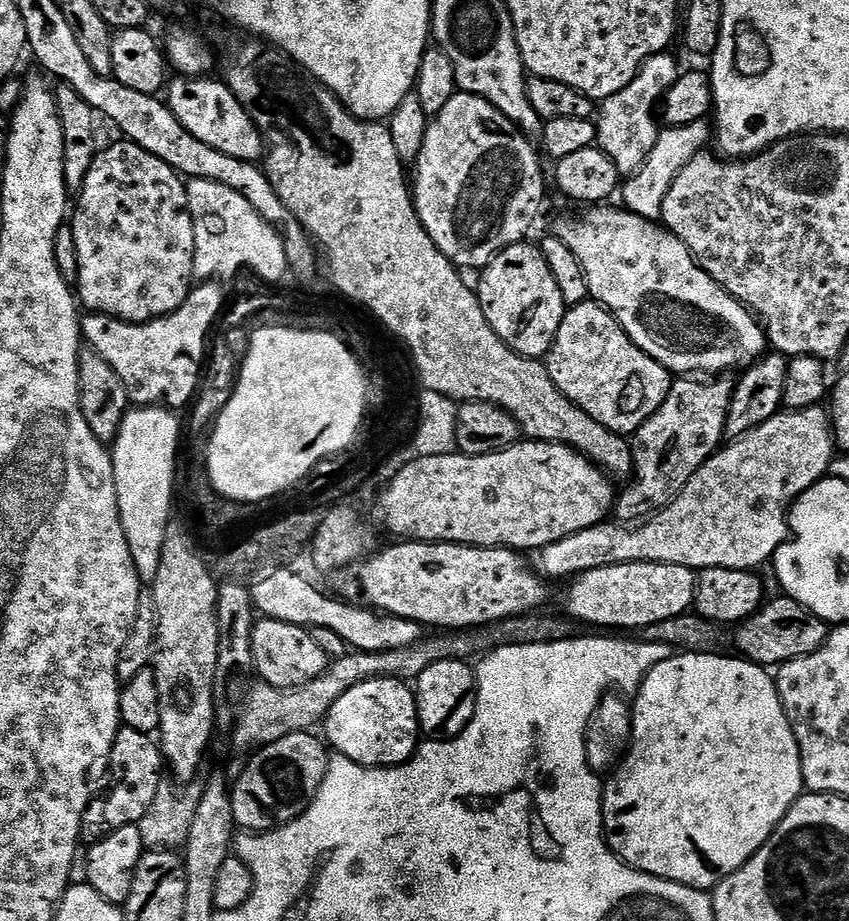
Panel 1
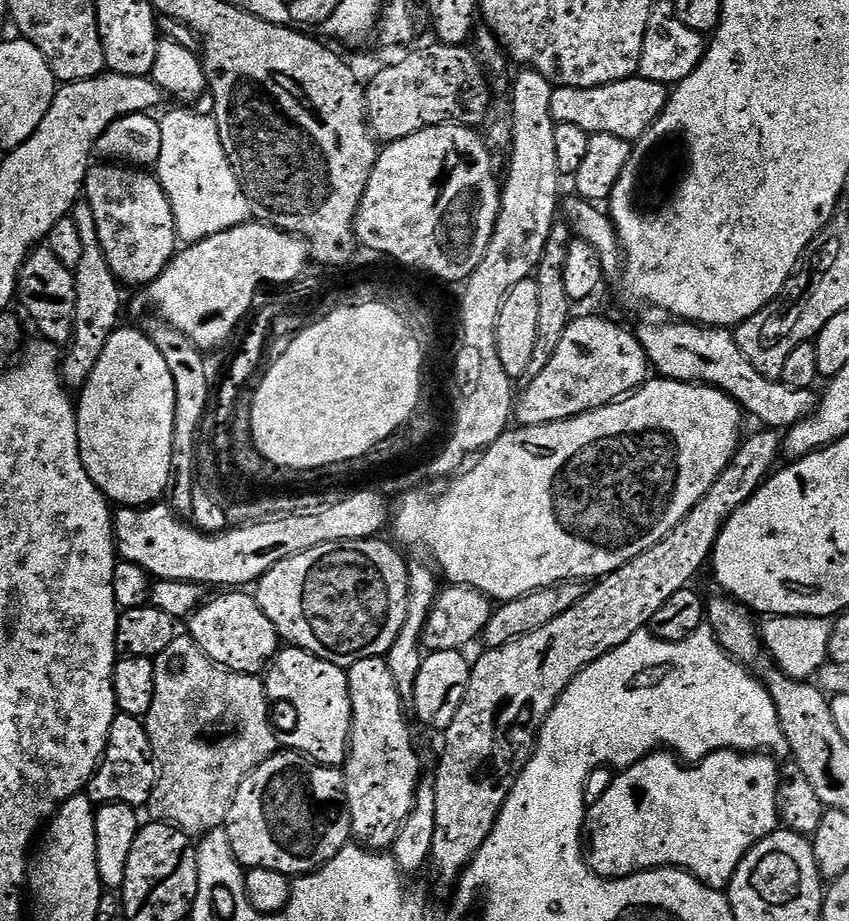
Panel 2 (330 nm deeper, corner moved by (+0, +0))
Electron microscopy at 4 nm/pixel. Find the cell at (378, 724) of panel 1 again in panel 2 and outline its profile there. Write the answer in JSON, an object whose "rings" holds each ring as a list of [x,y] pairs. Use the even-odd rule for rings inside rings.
{"rings":[[[288,646],[277,655],[266,672],[266,687],[269,701],[281,700],[296,711],[296,729],[283,733],[282,744],[285,749],[301,753],[317,764],[329,766],[343,765],[346,759],[348,743],[352,734],[352,702],[348,689],[348,673],[336,664],[326,662],[304,648]]]}

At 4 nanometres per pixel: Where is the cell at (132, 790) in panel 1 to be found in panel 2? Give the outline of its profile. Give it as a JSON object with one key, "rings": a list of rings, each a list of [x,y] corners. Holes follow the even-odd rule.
{"rings":[[[117,715],[108,735],[108,747],[104,750],[104,758],[90,785],[101,801],[119,802],[133,806],[147,805],[158,779],[158,757],[152,747],[148,730],[143,719],[135,716]]]}

